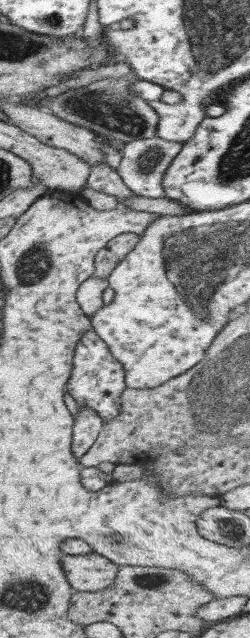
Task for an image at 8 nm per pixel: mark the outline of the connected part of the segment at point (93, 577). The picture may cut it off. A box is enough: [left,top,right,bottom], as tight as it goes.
[63,551,118,594]

